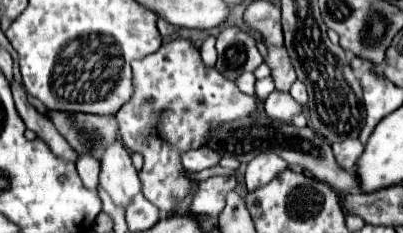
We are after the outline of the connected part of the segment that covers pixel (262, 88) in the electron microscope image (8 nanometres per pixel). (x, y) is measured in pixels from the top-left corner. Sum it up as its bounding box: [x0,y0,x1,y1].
[255,77,275,99]

